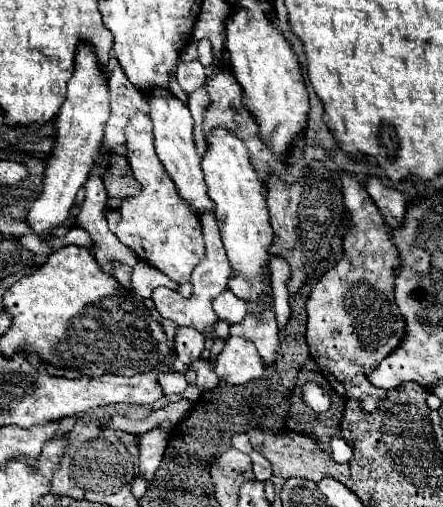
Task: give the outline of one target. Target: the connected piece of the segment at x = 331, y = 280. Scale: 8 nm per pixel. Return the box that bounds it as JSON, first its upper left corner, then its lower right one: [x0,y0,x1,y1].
[306,171,404,411]

